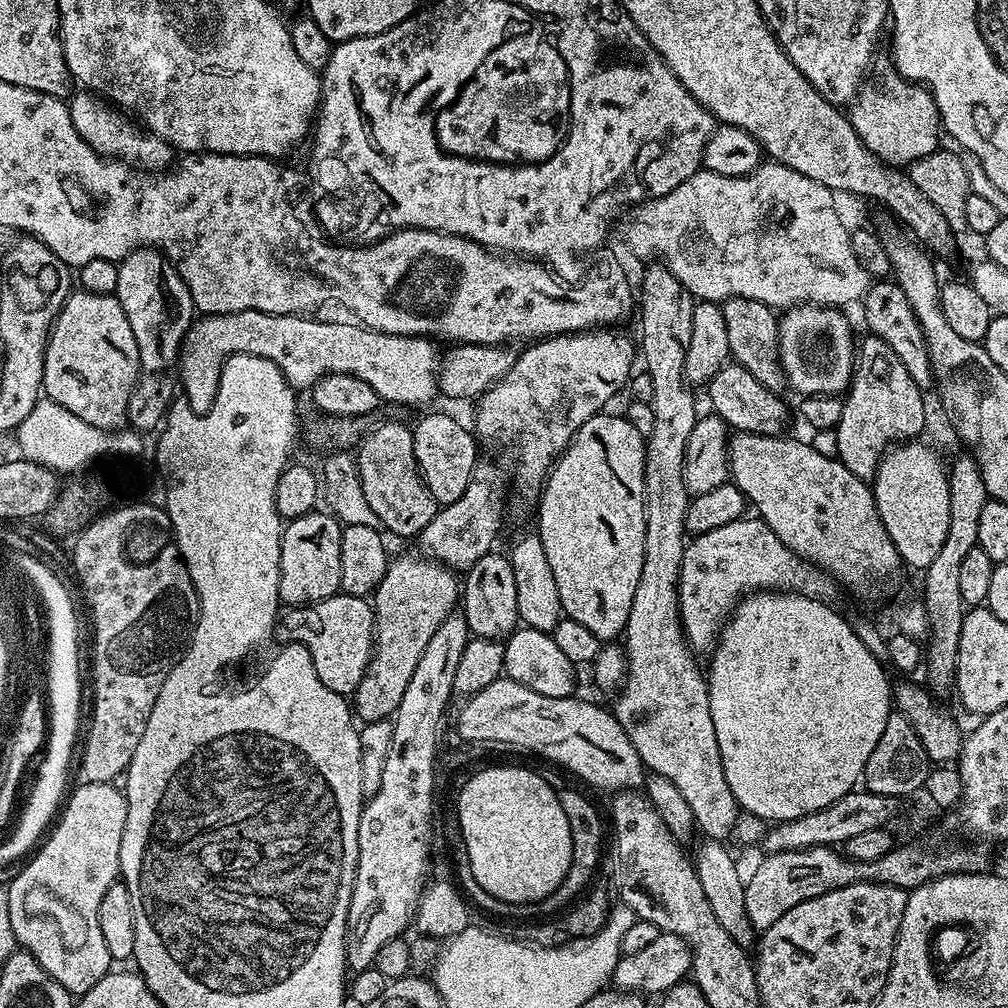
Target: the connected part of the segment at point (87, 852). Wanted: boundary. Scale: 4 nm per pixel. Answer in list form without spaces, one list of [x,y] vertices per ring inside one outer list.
[[[84,782],[81,785],[81,788],[71,789],[54,827],[35,849],[31,857],[33,860],[27,861],[21,872],[7,885],[10,926],[16,935],[17,945],[31,954],[42,970],[54,978],[54,982],[58,982],[76,998],[84,996],[86,990],[97,984],[114,964],[110,950],[106,950],[106,941],[102,938],[102,926],[98,926],[98,906],[102,906],[106,890],[110,890],[120,876],[122,830],[126,826],[128,813],[125,793],[121,789],[119,792],[115,783]]]

